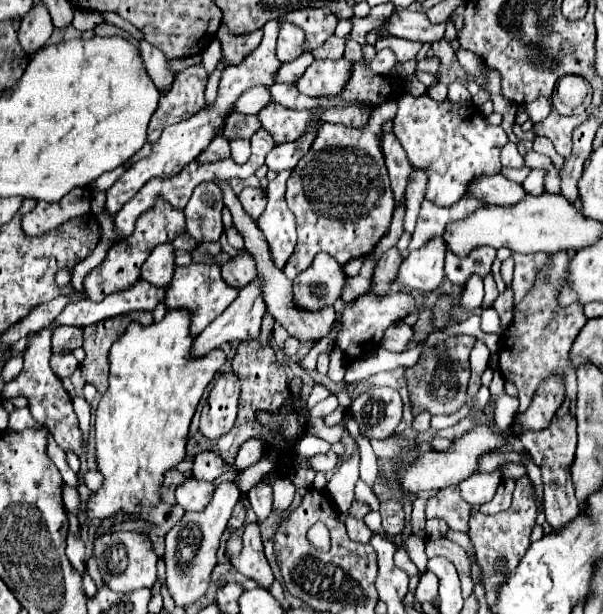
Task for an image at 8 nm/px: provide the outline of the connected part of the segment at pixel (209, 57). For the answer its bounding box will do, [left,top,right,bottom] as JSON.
[202,39,222,75]

